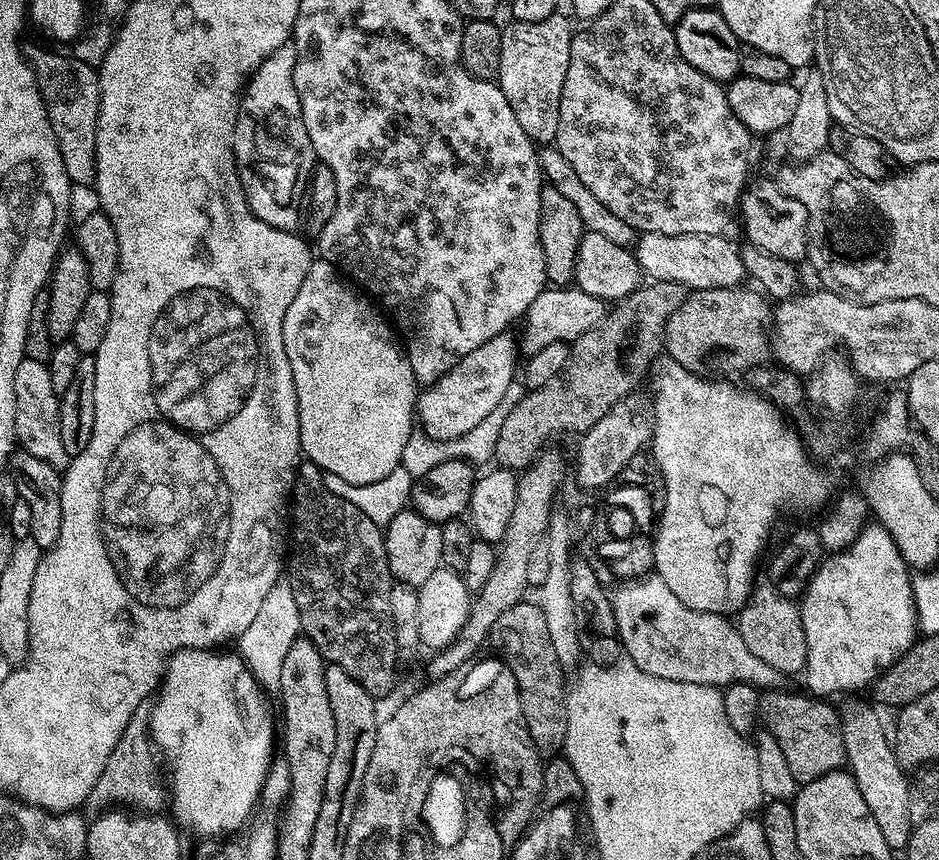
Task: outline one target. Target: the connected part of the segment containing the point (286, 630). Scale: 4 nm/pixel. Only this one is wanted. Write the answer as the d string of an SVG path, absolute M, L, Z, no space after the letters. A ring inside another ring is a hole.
M280 578L274 586L270 586L270 594L266 594L254 622L246 626L244 633L238 637L238 655L248 666L248 671L260 681L265 689L275 689L280 682L282 662L286 658L286 650L301 635L298 602L294 602L292 587L287 579Z

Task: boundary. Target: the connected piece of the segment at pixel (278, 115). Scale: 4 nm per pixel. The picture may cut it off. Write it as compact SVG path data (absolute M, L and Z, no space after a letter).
M289 42L278 46L262 66L248 81L240 98L240 109L232 135L232 149L236 166L242 166L242 190L248 200L250 210L262 222L283 232L296 232L300 228L300 205L304 194L286 194L286 202L280 202L276 196L276 182L274 182L274 200L268 194L268 186L262 186L260 180L250 170L250 156L254 160L272 162L272 166L286 166L286 168L313 168L314 153L310 134L306 134L306 126L302 122L302 106L298 102L298 90L294 90L294 62L296 61L296 45Z

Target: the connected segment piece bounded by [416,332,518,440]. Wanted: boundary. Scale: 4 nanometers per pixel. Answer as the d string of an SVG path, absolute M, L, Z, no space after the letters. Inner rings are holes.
M508 332L498 333L497 336L490 338L482 346L478 346L478 350L470 350L470 354L466 354L466 358L459 360L446 375L427 385L419 393L416 401L416 416L418 417L419 427L434 437L446 440L456 439L460 435L473 430L478 422L482 422L487 415L490 415L497 407L502 405L508 388L514 383L512 375L515 372L517 375L518 372L516 356L518 357L518 340L515 335Z

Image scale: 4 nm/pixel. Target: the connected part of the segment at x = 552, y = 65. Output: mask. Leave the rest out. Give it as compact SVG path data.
M557 14L542 18L542 22L508 22L500 34L499 86L506 94L506 102L510 102L510 110L514 110L514 118L518 118L518 126L522 126L529 138L540 146L551 145L558 134L562 82L566 82L566 66L570 66L570 46L574 35L573 21L565 16Z

